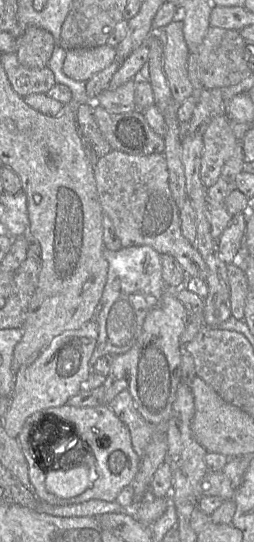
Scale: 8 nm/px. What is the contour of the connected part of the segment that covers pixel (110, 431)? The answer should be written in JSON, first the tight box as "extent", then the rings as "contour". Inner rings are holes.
{"extent":[26,405,141,505],"contour":[[[63,405],[58,407],[49,408],[43,411],[36,412],[29,416],[26,421],[31,422],[31,429],[34,429],[41,418],[46,415],[56,417],[45,417],[40,422],[41,430],[36,432],[35,436],[31,439],[32,446],[35,453],[35,463],[37,466],[40,463],[43,470],[52,468],[49,465],[47,451],[41,451],[43,447],[43,438],[38,437],[44,429],[56,429],[59,435],[60,431],[64,431],[68,436],[78,435],[78,437],[87,444],[89,447],[89,454],[95,459],[95,473],[96,479],[81,495],[68,500],[68,505],[73,502],[82,501],[88,502],[90,500],[101,500],[106,502],[116,501],[119,493],[128,485],[131,485],[138,472],[141,458],[135,453],[131,443],[131,436],[127,426],[115,415],[108,405],[99,405],[96,407],[74,407],[70,405]],[[42,457],[45,461],[43,461]]]}

